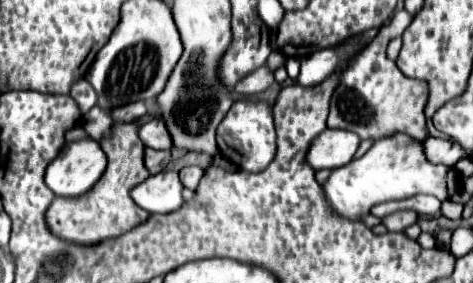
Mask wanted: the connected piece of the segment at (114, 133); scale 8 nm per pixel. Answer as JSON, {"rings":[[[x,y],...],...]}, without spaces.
{"rings":[[[140,120],[128,124],[114,122],[110,132],[100,138],[100,146],[108,156],[108,166],[106,172],[100,176],[98,184],[94,184],[88,194],[82,194],[78,198],[54,198],[48,208],[46,220],[50,230],[58,238],[76,244],[98,244],[102,240],[116,238],[122,232],[128,232],[150,216],[146,210],[138,208],[138,204],[134,204],[134,200],[130,198],[130,190],[150,176],[144,166],[144,144],[138,136],[138,128]]]}

